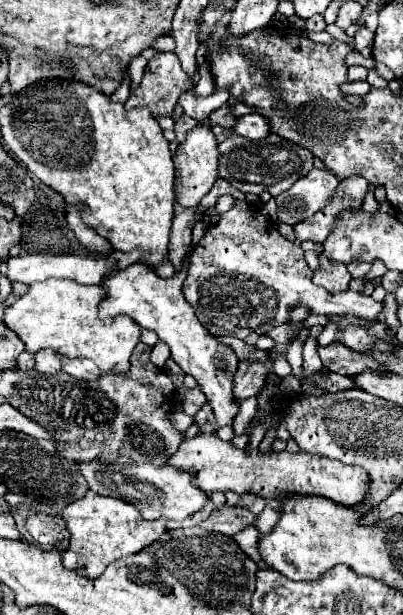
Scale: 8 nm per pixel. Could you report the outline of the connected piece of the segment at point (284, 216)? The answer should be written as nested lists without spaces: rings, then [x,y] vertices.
[[[312,169],[308,175],[300,177],[288,191],[276,197],[278,219],[288,225],[296,225],[302,219],[312,217],[328,201],[332,201],[338,189],[338,179],[328,169]]]

